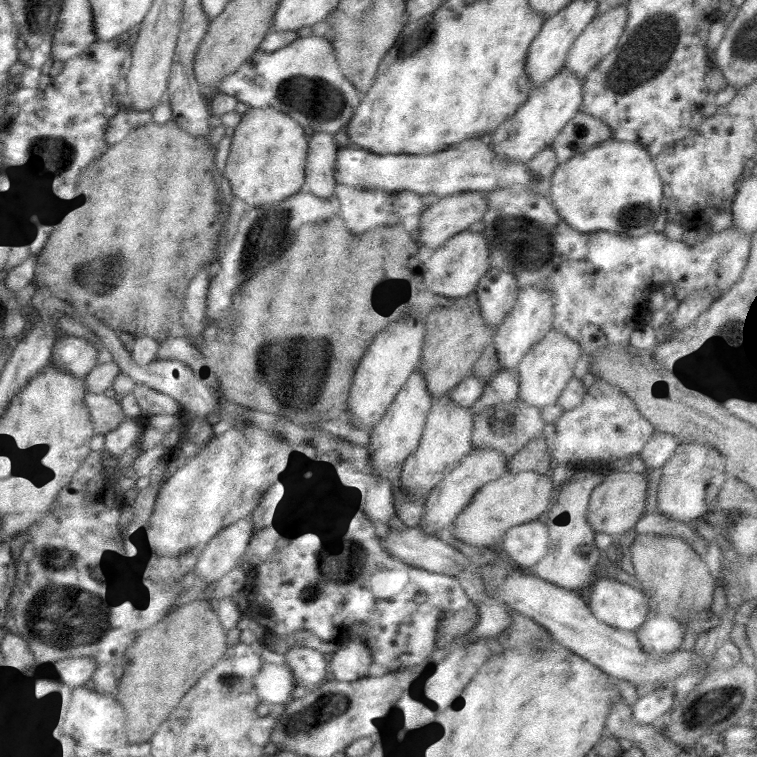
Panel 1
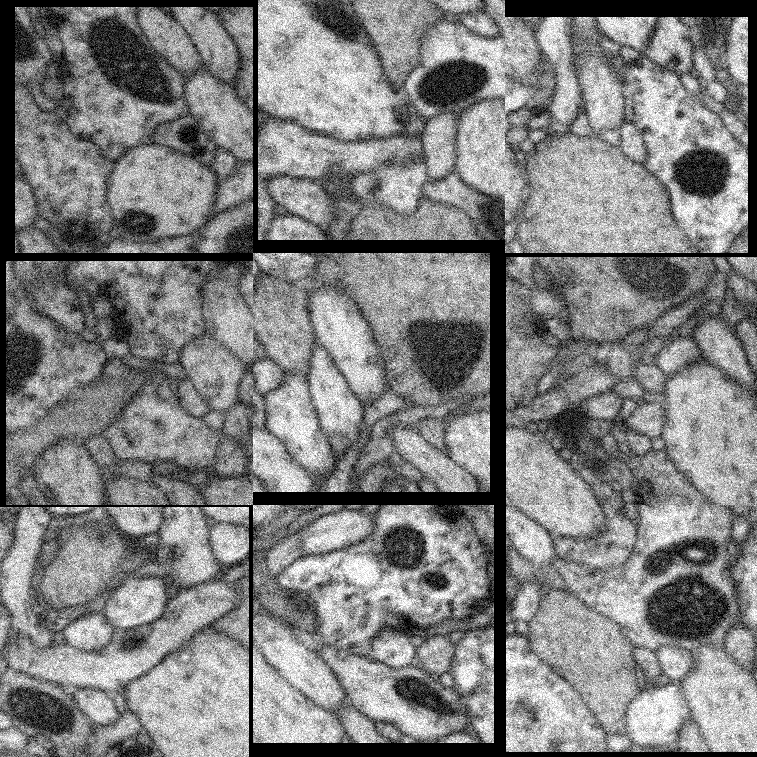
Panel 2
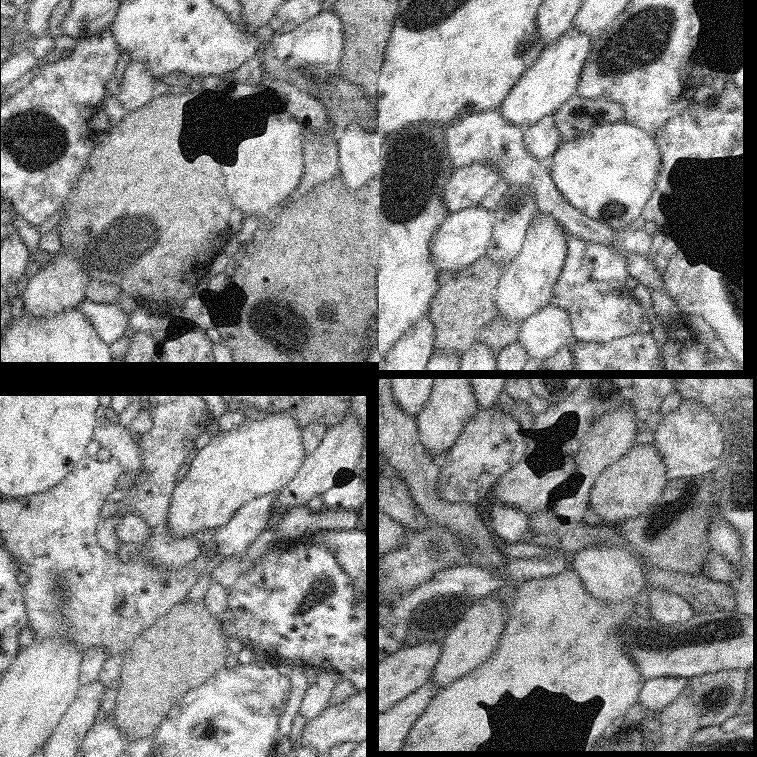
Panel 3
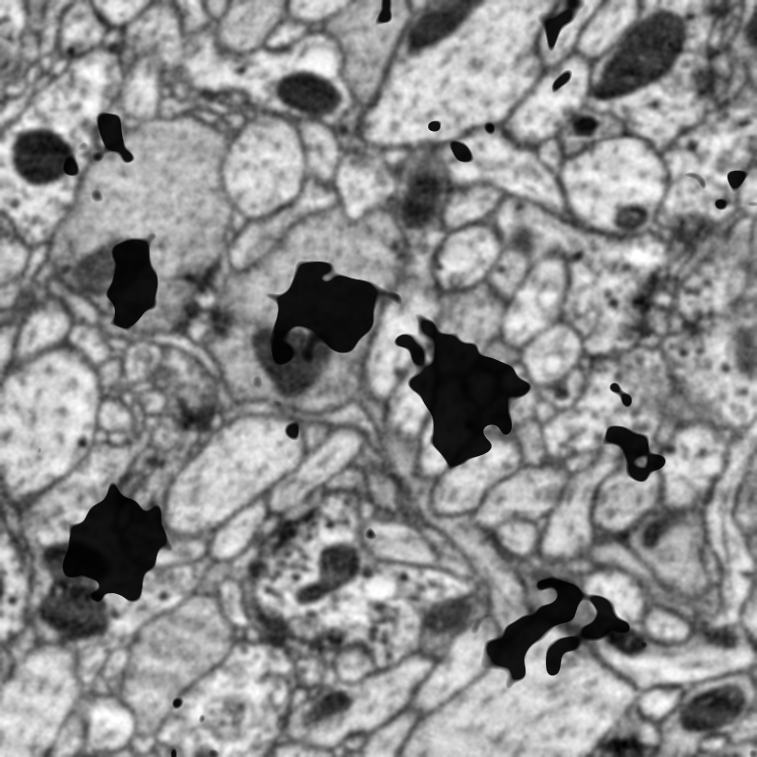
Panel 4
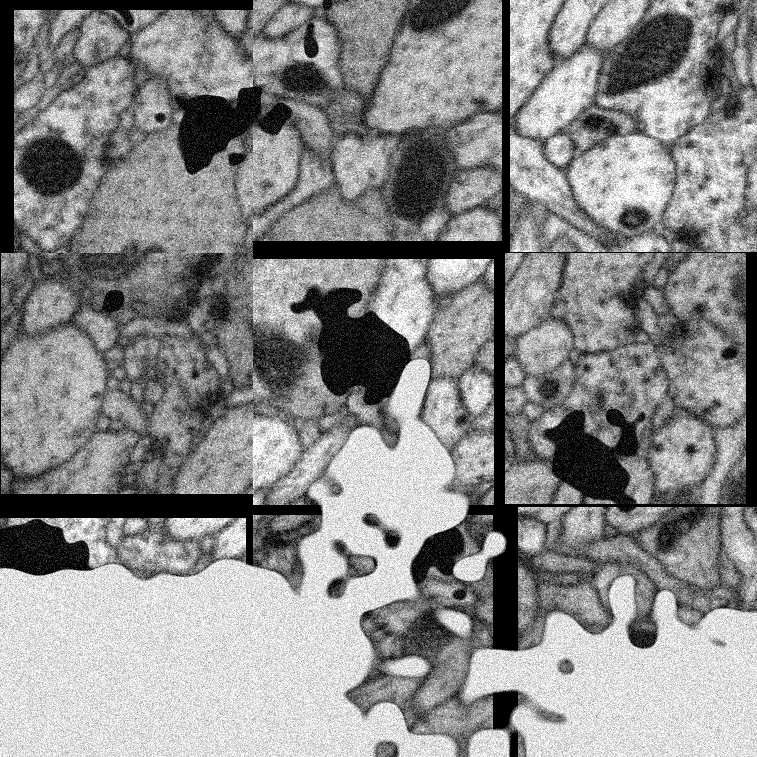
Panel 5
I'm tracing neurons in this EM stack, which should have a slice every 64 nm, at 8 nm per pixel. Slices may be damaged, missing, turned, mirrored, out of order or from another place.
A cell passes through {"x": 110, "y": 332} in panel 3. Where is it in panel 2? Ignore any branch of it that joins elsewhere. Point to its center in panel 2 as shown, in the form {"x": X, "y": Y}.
{"x": 680, "y": 352}

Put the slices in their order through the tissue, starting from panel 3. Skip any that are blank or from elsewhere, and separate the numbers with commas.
3, 5, 4, 2, 1

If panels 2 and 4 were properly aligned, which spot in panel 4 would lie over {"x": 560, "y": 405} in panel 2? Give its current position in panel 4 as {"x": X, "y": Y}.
{"x": 197, "y": 400}

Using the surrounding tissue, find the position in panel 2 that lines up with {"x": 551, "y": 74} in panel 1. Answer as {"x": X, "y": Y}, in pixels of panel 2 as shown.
{"x": 219, "y": 80}

